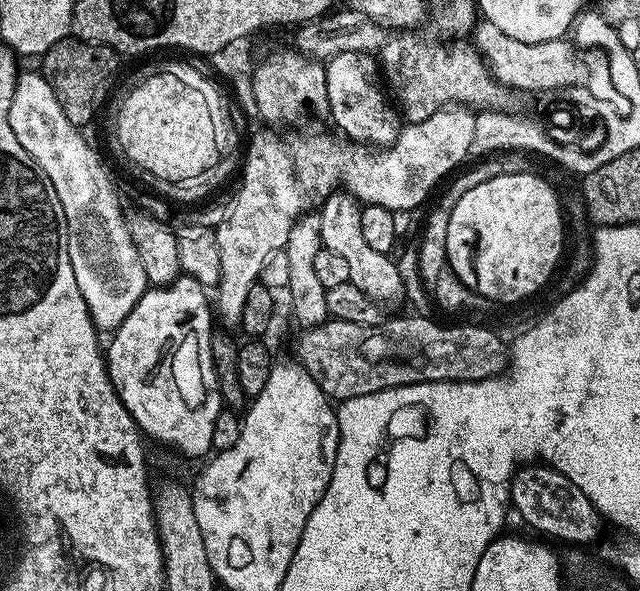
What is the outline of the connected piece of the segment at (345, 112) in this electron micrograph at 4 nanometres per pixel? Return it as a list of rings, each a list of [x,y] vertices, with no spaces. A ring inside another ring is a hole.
[[[343,52],[326,61],[328,83],[328,112],[348,140],[360,145],[374,145],[379,149],[392,146],[399,138],[401,115],[387,104],[383,91],[379,88],[381,67],[374,54],[363,52]]]

